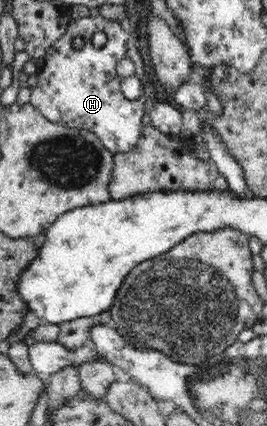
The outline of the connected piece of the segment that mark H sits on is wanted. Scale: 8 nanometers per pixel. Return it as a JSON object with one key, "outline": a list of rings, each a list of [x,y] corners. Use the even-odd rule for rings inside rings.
{"outline":[[[88,16],[75,22],[71,21],[66,33],[60,39],[57,39],[52,44],[52,47],[47,49],[45,65],[37,73],[38,82],[36,86],[31,88],[31,105],[50,122],[59,123],[72,129],[84,129],[95,133],[101,139],[104,147],[114,155],[130,151],[141,138],[144,105],[147,104],[145,92],[150,84],[144,70],[144,63],[140,61],[130,36],[128,43],[119,45],[118,35],[120,33],[112,31],[112,27],[98,27],[100,21],[100,16]],[[96,32],[105,33],[107,38],[105,44],[97,48],[92,44],[92,36]],[[74,37],[85,37],[86,44],[80,51],[73,50],[72,46],[70,46],[70,41]],[[121,59],[130,59],[134,63],[135,74],[140,79],[142,87],[142,94],[137,100],[131,101],[127,99],[122,94],[122,90],[120,90],[120,83],[122,83],[123,79],[118,75],[116,65]]]}

